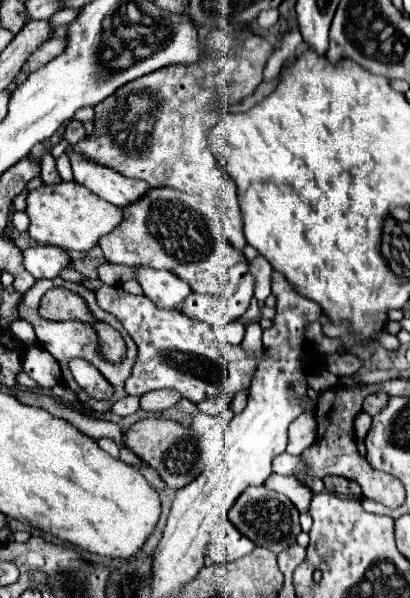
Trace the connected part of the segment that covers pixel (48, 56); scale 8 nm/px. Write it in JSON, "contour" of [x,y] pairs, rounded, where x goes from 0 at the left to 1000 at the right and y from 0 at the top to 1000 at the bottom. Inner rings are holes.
{"contour":[[[124,64],[120,70],[110,70],[76,97],[71,97],[71,117],[90,117],[100,110],[110,110],[120,100],[139,97],[149,87],[159,84],[159,64]]]}

